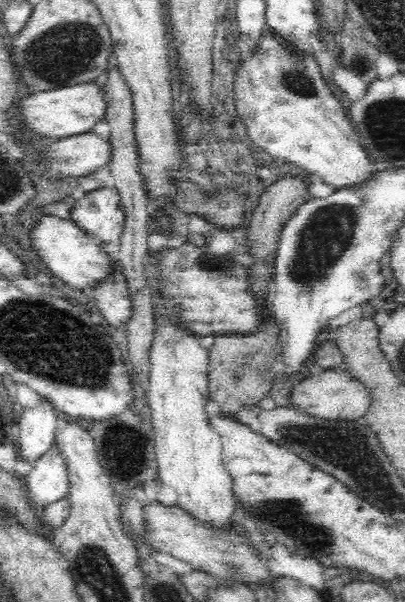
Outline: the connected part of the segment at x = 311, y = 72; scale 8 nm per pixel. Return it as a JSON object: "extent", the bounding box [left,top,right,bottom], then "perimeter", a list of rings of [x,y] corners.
{"extent":[231,28,376,190],"perimeter":[[[266,28],[256,47],[251,50],[251,55],[243,57],[243,61],[234,66],[234,73],[231,103],[235,107],[236,116],[239,116],[241,128],[249,136],[249,142],[253,142],[263,155],[281,161],[281,164],[299,165],[336,190],[361,185],[376,171],[371,156],[363,149],[361,140],[351,125],[349,113],[343,110],[335,91],[323,78],[314,55],[303,54],[299,48],[295,48],[293,40],[281,38],[275,31]]]}

